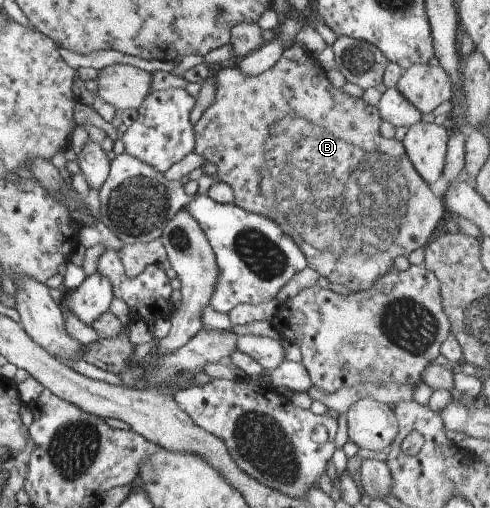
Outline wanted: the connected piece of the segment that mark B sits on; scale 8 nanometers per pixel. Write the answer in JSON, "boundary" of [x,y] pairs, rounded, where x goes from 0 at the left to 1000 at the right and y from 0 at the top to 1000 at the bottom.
{"boundary":[[[600,81],[588,94],[578,100],[578,106],[567,114],[567,120],[547,138],[535,142],[535,146],[527,146],[527,150],[500,150],[490,142],[490,138],[482,132],[476,134],[453,134],[447,142],[437,146],[433,154],[433,161],[437,161],[437,199],[416,220],[412,220],[412,228],[400,246],[394,250],[396,264],[396,289],[394,297],[398,303],[404,303],[412,313],[437,323],[441,327],[443,344],[457,358],[465,362],[476,376],[476,400],[480,406],[486,406],[490,411],[498,415],[510,415],[520,419],[522,423],[535,423],[553,431],[559,439],[565,439],[576,453],[580,453],[580,461],[588,461],[600,476],[608,478],[608,488],[616,496],[616,502],[622,510],[622,524],[631,530],[639,531],[651,543],[659,543],[669,551],[669,557],[678,559],[678,567],[684,567],[692,557],[694,563],[704,563],[716,575],[722,573],[739,573],[759,563],[761,555],[767,553],[773,545],[780,545],[796,528],[802,524],[802,516],[810,506],[831,506],[841,494],[865,486],[865,478],[873,476],[873,467],[882,453],[890,447],[894,437],[900,433],[900,425],[906,419],[906,409],[900,394],[890,390],[882,378],[873,372],[873,366],[857,352],[857,346],[845,337],[845,331],[837,325],[833,311],[829,309],[827,297],[822,295],[822,285],[812,276],[800,274],[784,274],[778,272],[771,264],[771,242],[776,240],[773,226],[769,224],[769,215],[765,209],[749,209],[737,193],[720,193],[714,191],[706,181],[700,181],[696,175],[680,173],[669,161],[663,140],[651,130],[645,114],[633,110],[629,106],[629,98],[606,81]]]}

